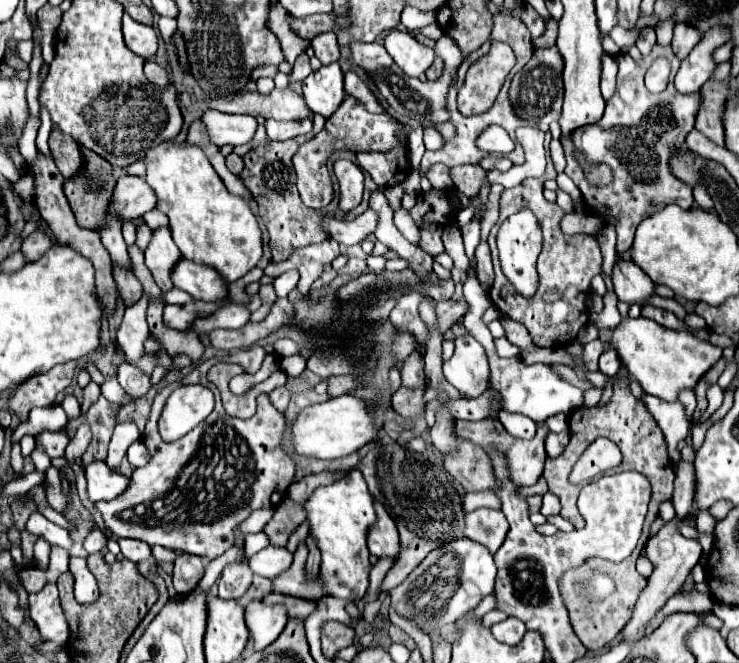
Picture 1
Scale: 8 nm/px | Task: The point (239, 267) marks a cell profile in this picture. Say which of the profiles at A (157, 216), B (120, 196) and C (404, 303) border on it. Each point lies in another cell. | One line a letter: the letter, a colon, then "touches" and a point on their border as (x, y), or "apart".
A: touches (164, 213)
B: touches (152, 191)
C: apart

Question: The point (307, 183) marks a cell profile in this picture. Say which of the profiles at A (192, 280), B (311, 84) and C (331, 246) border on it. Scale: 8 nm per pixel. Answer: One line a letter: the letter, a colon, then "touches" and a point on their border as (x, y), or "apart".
A: apart
B: touches (338, 108)
C: apart

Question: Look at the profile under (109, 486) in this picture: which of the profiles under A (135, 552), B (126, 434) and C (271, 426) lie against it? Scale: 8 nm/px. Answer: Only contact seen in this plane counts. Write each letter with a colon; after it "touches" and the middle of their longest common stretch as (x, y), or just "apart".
A: apart
B: touches (109, 467)
C: touches (118, 496)

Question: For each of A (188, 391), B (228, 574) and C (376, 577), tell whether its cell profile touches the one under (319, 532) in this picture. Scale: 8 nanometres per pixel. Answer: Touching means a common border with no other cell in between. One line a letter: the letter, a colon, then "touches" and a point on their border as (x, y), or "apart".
A: apart
B: apart
C: touches (368, 581)

